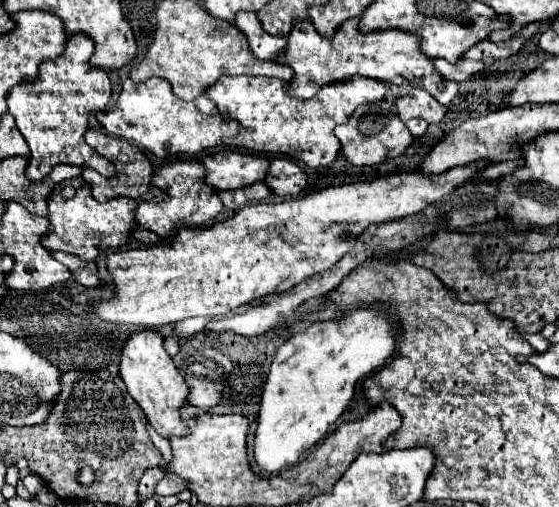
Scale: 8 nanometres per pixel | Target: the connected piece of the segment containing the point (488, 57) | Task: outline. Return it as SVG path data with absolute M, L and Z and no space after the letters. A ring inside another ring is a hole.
M531 23L524 27L516 37L508 39L508 41L500 41L500 43L494 43L490 39L484 39L482 43L474 45L466 55L464 59L482 59L486 63L492 63L496 59L502 59L502 57L508 57L512 53L516 53L522 44L530 39L533 35L539 33L540 25L538 23Z

